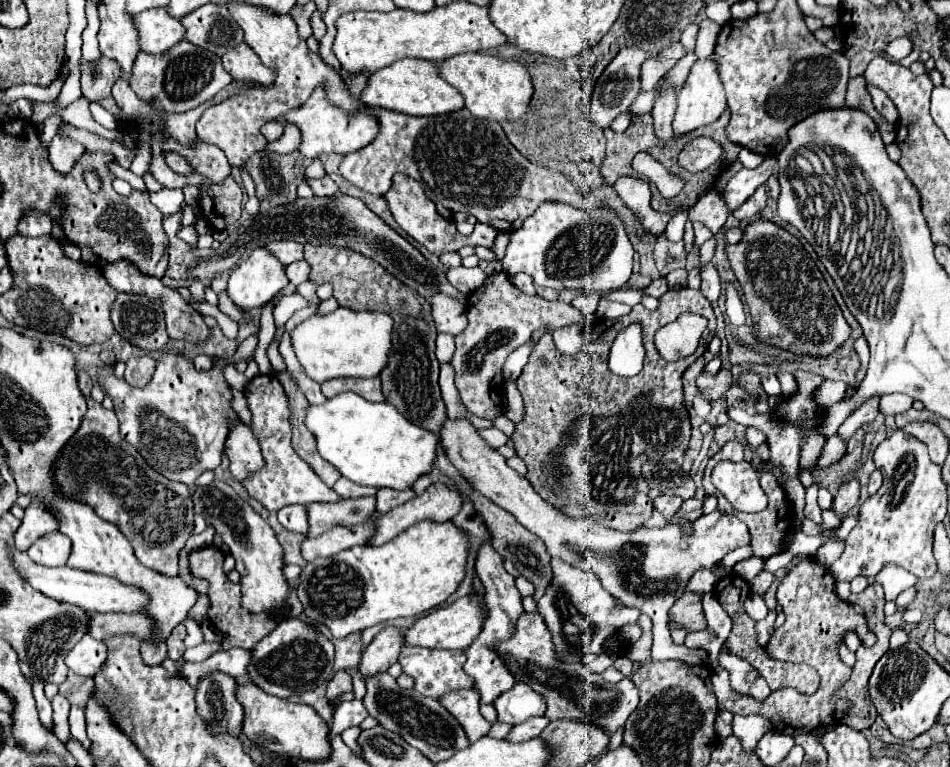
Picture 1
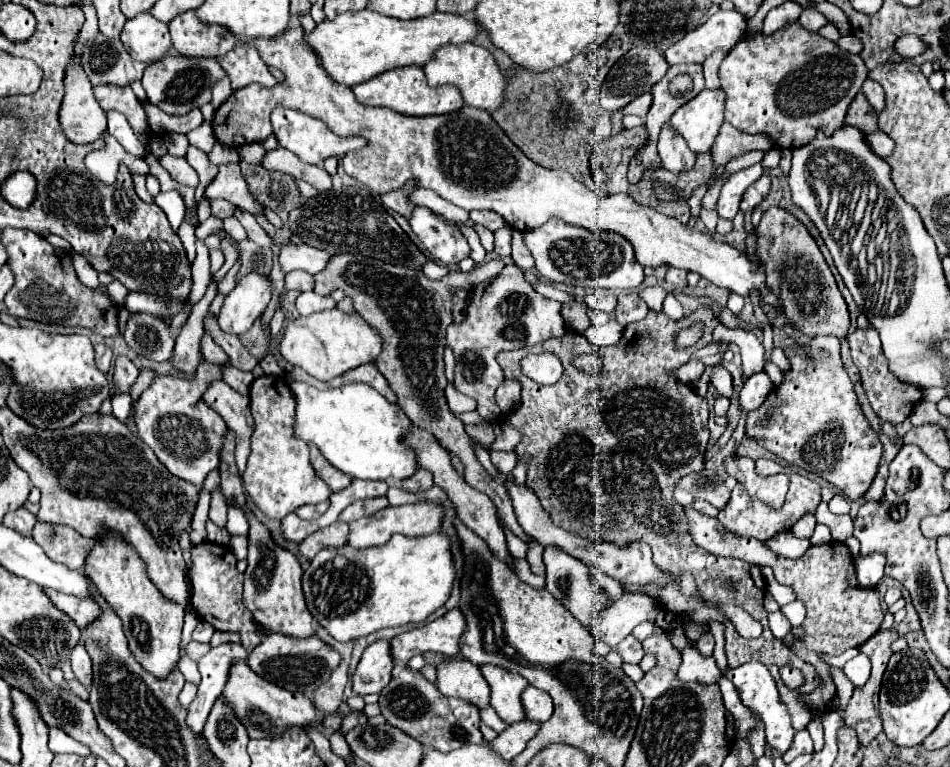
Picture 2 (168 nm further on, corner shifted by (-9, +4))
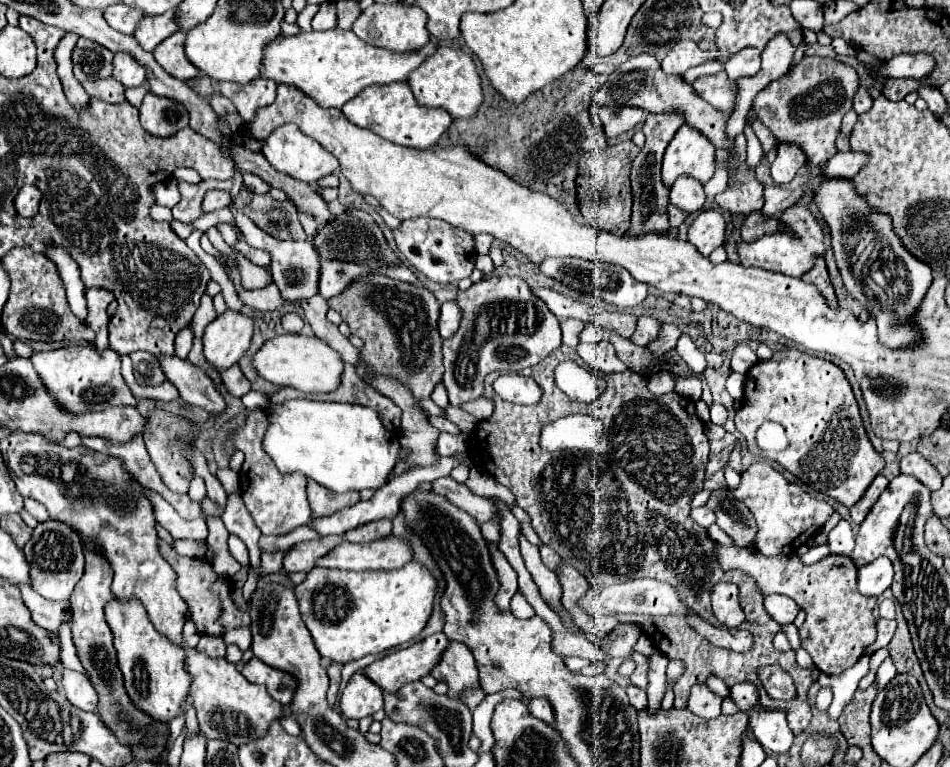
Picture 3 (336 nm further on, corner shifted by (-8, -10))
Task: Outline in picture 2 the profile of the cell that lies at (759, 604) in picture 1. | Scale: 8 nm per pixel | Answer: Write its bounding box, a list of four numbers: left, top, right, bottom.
[768,611,792,639]

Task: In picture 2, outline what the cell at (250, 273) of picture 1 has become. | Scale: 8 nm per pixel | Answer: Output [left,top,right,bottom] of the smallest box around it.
[218,271,272,335]

